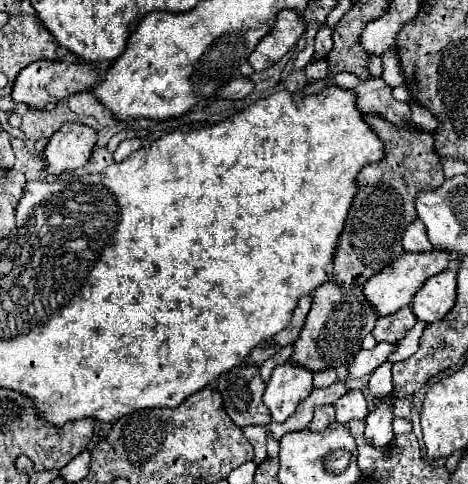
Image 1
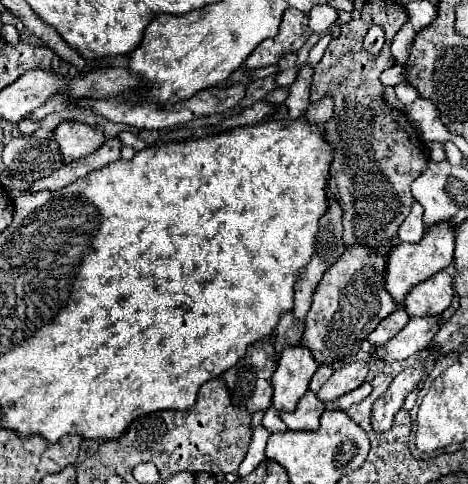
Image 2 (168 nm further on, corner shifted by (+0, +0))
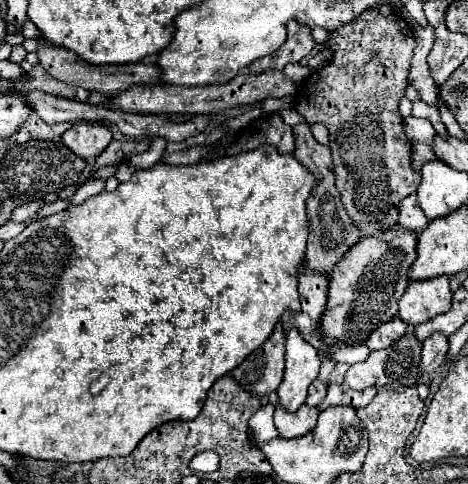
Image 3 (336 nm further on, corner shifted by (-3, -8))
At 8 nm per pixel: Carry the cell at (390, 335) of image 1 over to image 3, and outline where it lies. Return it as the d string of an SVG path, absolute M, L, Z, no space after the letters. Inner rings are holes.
M394 316L392 320L380 324L380 328L376 328L368 340L366 340L366 346L370 350L380 350L380 348L388 348L392 346L400 336L404 336L404 332L408 330L408 324L404 324L398 316Z

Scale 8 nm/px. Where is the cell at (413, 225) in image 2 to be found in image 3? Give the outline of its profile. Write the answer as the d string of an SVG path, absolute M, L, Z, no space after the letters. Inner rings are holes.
M416 194L406 196L406 198L400 202L398 212L400 212L400 216L398 216L398 224L400 224L402 228L406 228L406 230L422 232L422 228L428 224L428 218L424 216L422 208L418 206Z

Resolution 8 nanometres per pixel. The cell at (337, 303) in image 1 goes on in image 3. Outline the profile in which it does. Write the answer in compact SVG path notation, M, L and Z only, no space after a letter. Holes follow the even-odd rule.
M396 224L396 228L390 228L386 232L376 232L368 238L360 238L348 252L346 256L336 264L336 268L330 274L330 290L328 290L328 306L322 316L322 326L320 332L324 332L326 342L342 342L344 344L362 344L368 334L384 324L386 320L392 320L396 316L396 304L400 296L404 294L408 286L408 268L412 268L416 260L416 240L418 234L412 230L404 230Z

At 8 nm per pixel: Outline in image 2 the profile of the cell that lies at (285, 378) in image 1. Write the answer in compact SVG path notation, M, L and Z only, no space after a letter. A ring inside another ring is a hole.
M287 346L281 352L277 370L271 378L273 406L281 412L293 412L297 402L309 390L309 382L317 370L311 352L303 346Z

